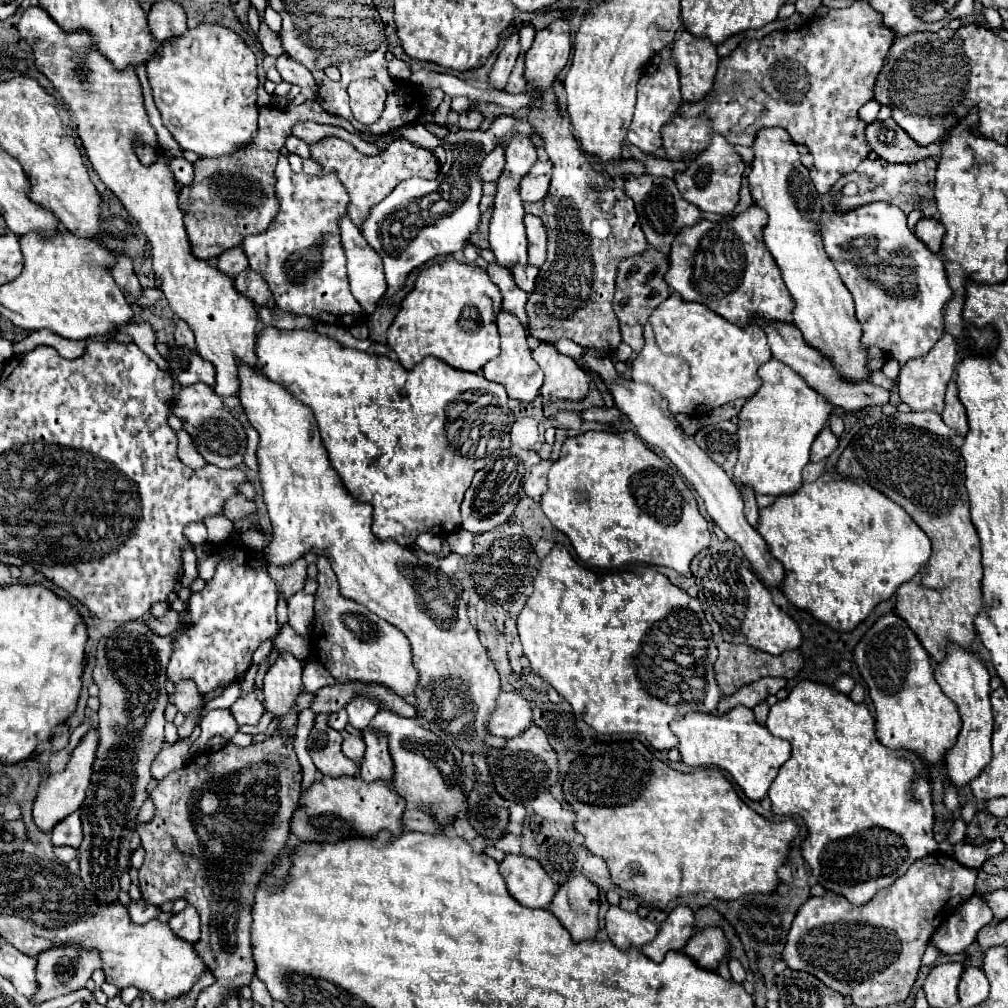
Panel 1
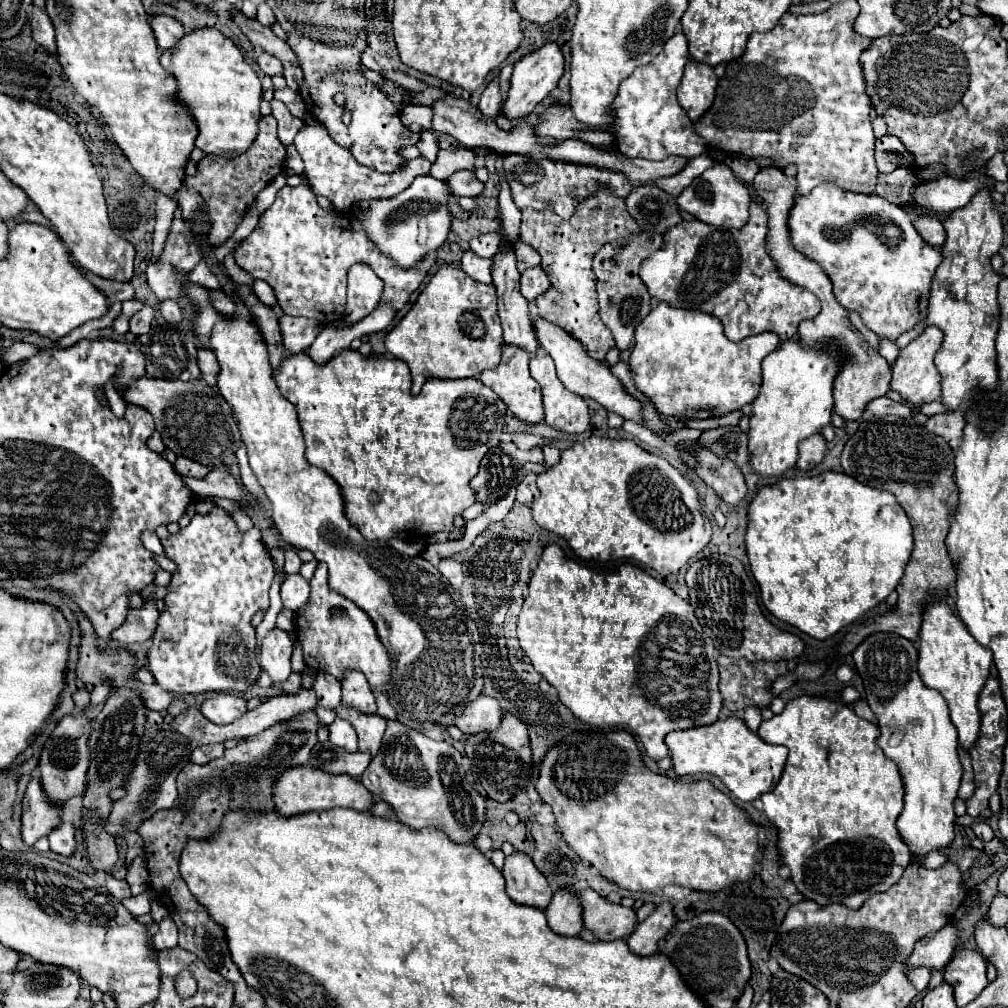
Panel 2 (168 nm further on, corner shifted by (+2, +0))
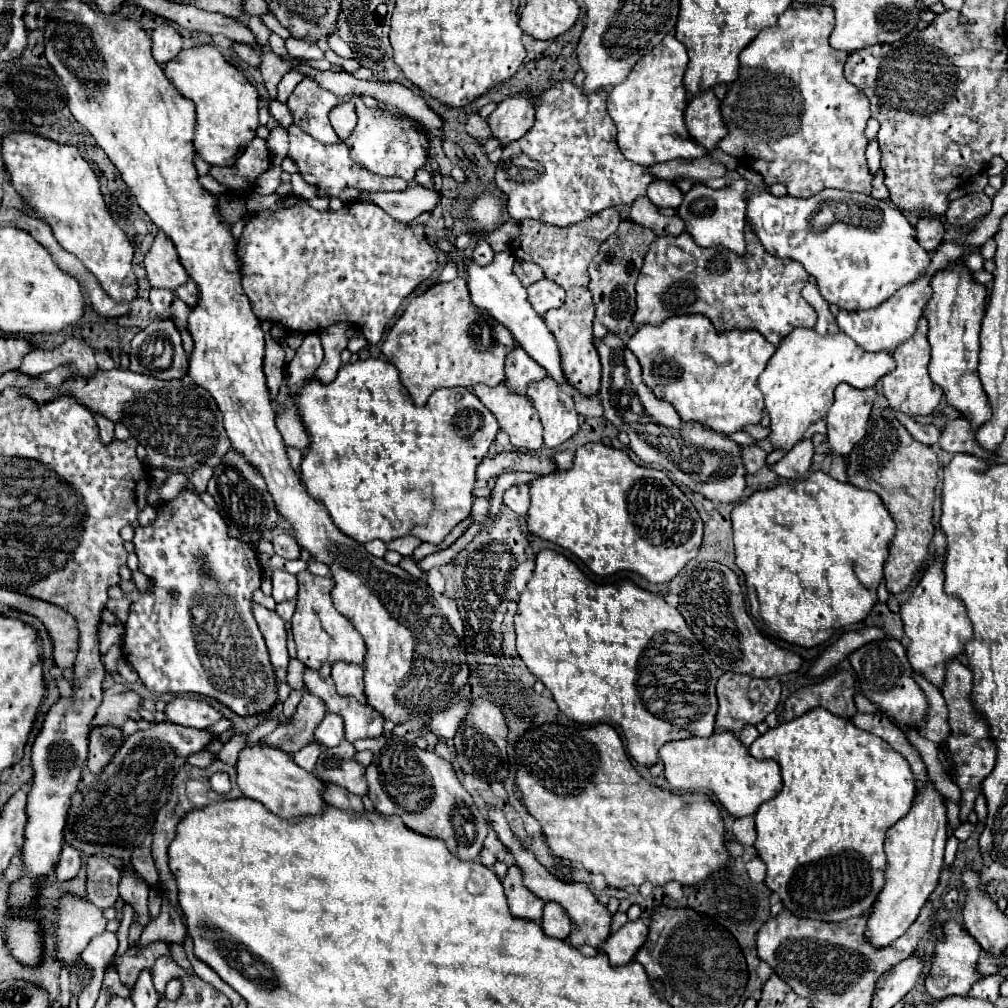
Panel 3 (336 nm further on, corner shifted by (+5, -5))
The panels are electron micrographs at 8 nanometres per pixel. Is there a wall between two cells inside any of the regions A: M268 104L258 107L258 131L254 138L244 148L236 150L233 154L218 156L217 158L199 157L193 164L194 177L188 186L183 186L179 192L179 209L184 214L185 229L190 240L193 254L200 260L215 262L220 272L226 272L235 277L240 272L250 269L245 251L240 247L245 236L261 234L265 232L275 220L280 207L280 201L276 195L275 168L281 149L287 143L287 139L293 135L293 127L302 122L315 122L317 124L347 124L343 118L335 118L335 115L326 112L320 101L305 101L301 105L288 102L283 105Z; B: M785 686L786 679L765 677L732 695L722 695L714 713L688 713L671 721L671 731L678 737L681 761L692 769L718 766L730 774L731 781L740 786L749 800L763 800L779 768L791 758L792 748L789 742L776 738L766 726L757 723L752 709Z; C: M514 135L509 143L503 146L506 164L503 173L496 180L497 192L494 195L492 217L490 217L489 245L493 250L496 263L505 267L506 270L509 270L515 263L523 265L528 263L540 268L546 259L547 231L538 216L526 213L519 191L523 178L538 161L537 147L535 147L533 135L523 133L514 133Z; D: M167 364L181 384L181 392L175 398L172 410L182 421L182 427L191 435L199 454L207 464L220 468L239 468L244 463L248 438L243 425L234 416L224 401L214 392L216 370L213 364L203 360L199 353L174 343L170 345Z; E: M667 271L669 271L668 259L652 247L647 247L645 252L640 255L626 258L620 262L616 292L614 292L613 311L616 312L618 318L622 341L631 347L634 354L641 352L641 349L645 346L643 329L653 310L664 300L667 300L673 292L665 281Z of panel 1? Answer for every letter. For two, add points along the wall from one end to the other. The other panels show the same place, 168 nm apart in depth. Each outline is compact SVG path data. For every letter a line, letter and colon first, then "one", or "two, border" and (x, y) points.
A: two, border (239, 246), (226, 249), (215, 261)
B: two, border (751, 709), (739, 703), (724, 713), (719, 714), (715, 712)
C: two, border (526, 213), (523, 216), (523, 224), (527, 241), (528, 262)
D: two, border (181, 386), (198, 381), (213, 387)
E: one

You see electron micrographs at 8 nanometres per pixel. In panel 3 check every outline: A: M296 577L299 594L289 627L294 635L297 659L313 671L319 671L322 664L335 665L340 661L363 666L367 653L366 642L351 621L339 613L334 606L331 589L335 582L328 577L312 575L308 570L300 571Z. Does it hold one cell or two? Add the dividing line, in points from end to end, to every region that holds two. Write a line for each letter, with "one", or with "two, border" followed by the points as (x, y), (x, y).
A: one

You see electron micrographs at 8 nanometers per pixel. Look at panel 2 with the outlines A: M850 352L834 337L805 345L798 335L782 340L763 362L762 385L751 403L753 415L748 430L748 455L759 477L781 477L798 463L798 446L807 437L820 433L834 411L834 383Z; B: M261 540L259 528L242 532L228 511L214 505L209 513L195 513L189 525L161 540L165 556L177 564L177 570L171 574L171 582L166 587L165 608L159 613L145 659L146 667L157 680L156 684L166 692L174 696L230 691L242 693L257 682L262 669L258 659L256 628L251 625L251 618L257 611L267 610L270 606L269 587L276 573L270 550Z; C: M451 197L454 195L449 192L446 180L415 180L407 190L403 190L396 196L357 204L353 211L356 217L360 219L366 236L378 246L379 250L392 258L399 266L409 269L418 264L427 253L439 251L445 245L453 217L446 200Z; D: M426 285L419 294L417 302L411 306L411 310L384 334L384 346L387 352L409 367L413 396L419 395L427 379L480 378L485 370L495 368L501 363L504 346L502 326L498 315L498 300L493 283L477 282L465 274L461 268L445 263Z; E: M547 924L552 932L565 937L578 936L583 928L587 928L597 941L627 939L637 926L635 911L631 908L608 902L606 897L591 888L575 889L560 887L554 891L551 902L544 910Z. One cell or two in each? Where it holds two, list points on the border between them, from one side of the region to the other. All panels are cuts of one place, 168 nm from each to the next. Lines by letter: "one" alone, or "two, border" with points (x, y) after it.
A: one
B: one
C: one
D: one
E: two, border (571, 888), (571, 891), (580, 903), (584, 927)

